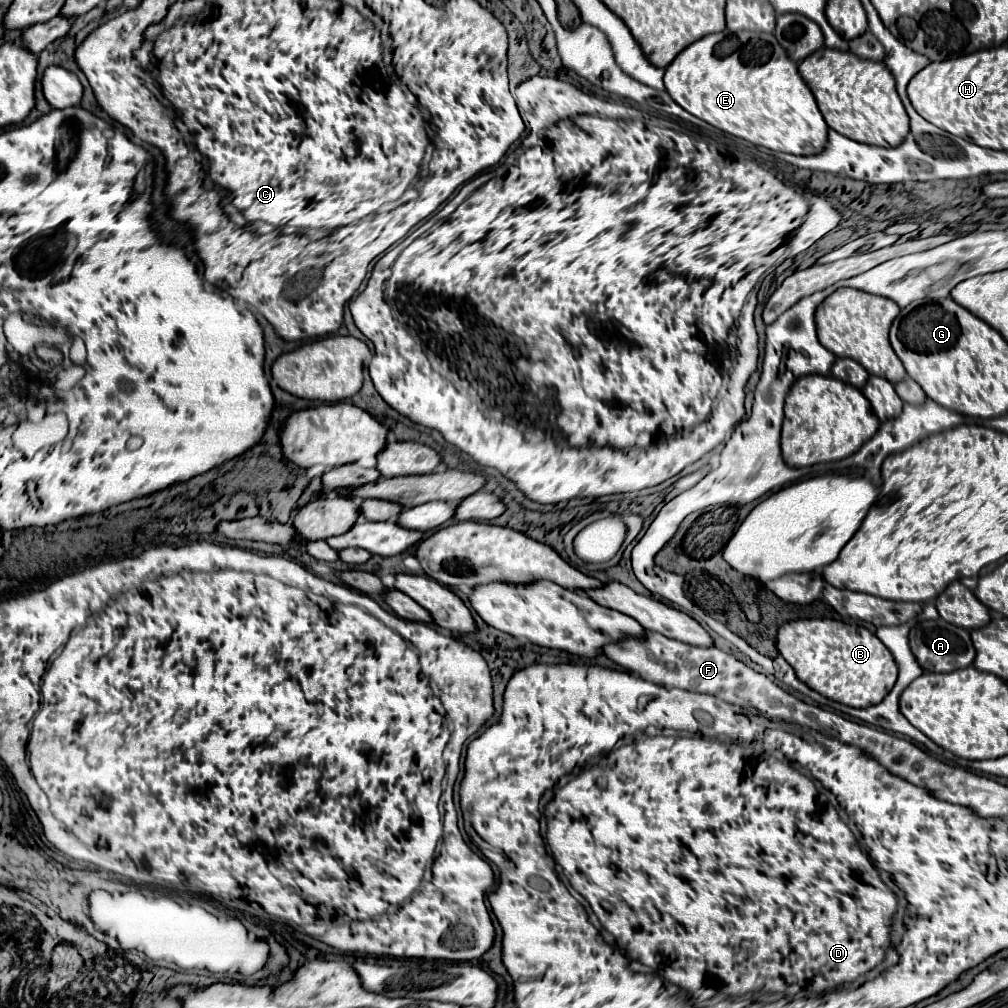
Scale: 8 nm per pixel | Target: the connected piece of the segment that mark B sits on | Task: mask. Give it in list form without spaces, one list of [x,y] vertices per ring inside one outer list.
[[[818,618],[818,620],[792,620],[780,626],[776,648],[784,656],[784,660],[794,668],[796,676],[808,684],[812,690],[820,692],[822,696],[836,700],[840,704],[852,706],[852,708],[868,708],[872,704],[878,704],[894,686],[898,668],[890,654],[890,650],[864,626],[848,624],[842,620],[830,620],[830,618]]]

